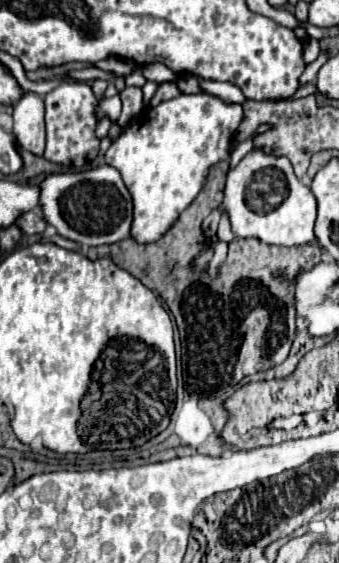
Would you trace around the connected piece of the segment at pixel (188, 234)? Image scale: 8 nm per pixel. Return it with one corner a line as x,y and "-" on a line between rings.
220,162
210,170
208,182
200,192
200,196
192,202
190,208
186,208
180,214
178,222
168,230
168,234
162,240
144,246
144,244
136,244
132,238
126,238
110,246
110,258
114,260
114,264
130,272
148,288
156,288
156,292
166,300
168,308
172,310
182,340
184,386
186,392
196,398
220,398
244,376
272,368
286,360
296,332
294,288
290,288
290,284
282,284
282,280
274,280
274,268
286,268
286,276
298,276
302,268
314,268
314,264
320,262
320,248
316,244
286,248
286,246
262,244
260,240
254,238
234,238
228,246
228,256
218,276
212,276
210,270
196,272
194,262
198,254
206,250
208,244
208,238
202,230
202,222
214,208
220,208
222,204
222,188
226,184
226,172
228,172
228,162

